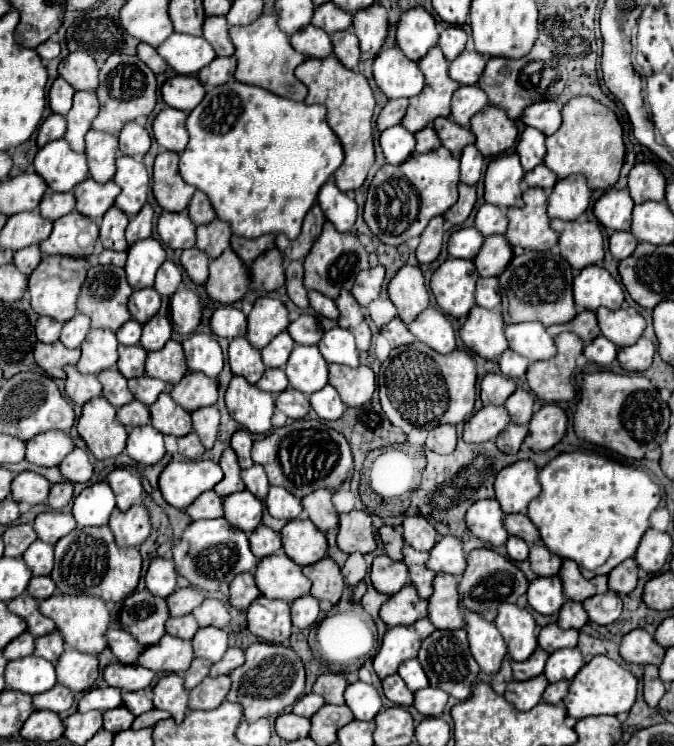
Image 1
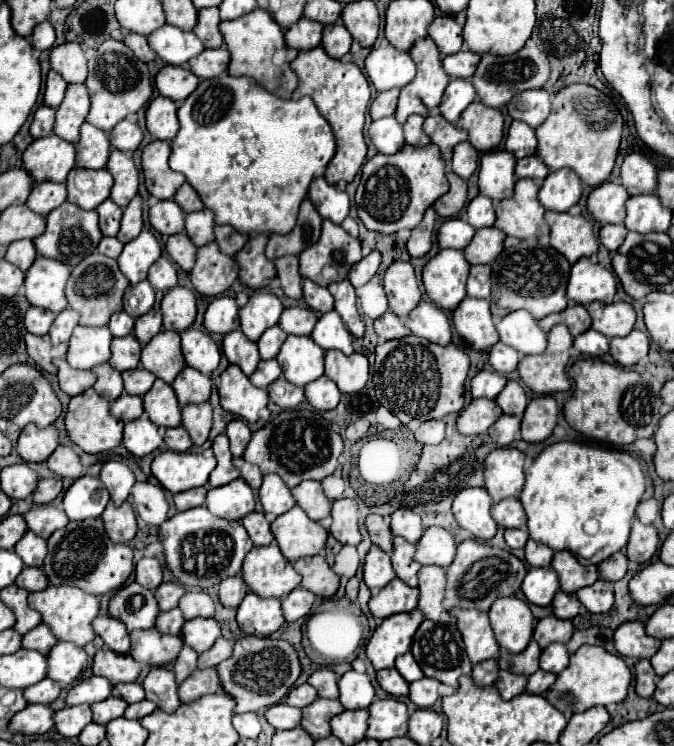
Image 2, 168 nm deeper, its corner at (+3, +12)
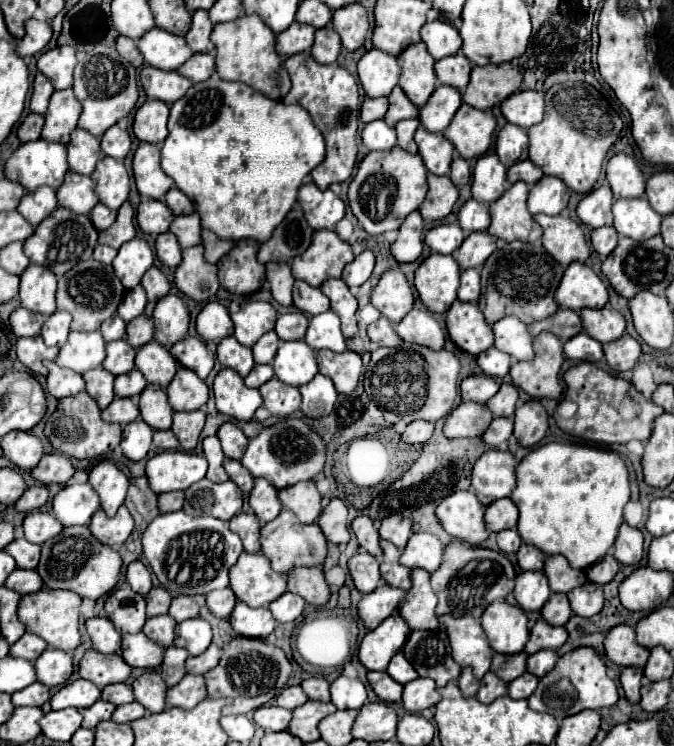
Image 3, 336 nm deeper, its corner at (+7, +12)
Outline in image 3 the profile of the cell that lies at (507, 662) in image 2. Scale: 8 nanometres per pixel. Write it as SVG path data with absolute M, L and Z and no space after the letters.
M495 654L491 670L505 682L511 682L527 672L527 654Z

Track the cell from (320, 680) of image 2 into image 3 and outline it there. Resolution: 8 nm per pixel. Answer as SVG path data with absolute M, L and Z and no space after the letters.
M311 676L311 678L303 680L301 686L311 700L329 702L329 682L323 676Z

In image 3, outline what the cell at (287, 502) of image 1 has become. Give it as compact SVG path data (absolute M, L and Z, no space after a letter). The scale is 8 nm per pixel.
M255 478L255 486L253 486L251 496L249 496L249 506L255 510L261 524L275 520L279 516L279 512L283 510L273 484L269 484L261 478Z

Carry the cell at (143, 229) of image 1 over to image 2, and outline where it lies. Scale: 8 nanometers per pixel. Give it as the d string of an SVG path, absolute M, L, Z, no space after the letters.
M135 196L129 206L123 212L123 220L121 220L121 230L117 232L117 240L121 240L123 244L131 242L143 228L143 210L141 210L141 196Z

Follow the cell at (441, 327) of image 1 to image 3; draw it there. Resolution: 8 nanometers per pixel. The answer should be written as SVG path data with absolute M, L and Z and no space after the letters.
M413 308L399 324L395 324L395 330L405 342L427 346L431 350L441 350L445 342L439 322L425 308Z

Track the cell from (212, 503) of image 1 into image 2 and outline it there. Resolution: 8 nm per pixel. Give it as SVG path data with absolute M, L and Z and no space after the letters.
M207 486L191 488L191 490L185 490L185 492L181 492L181 494L175 494L175 496L173 496L175 508L177 508L177 510L189 510L189 508L203 506L203 504L205 504L205 492L207 492Z

